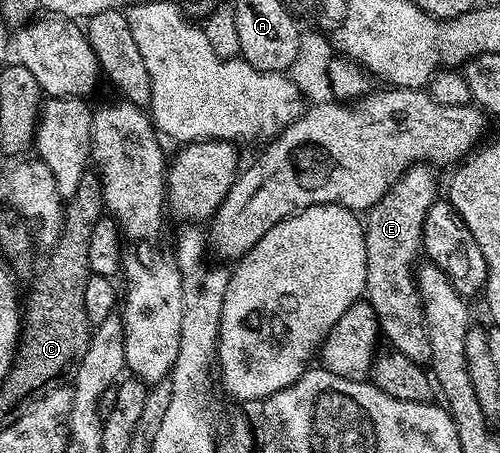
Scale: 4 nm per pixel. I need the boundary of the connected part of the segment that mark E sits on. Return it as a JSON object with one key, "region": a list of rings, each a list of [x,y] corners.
{"region":[[[428,164],[409,167],[376,205],[366,212],[363,223],[367,254],[366,302],[372,305],[378,328],[391,343],[389,345],[422,365],[427,365],[431,359],[431,341],[417,289],[415,266],[422,250],[423,221],[426,220],[427,210],[439,195],[434,174],[436,172]]]}

